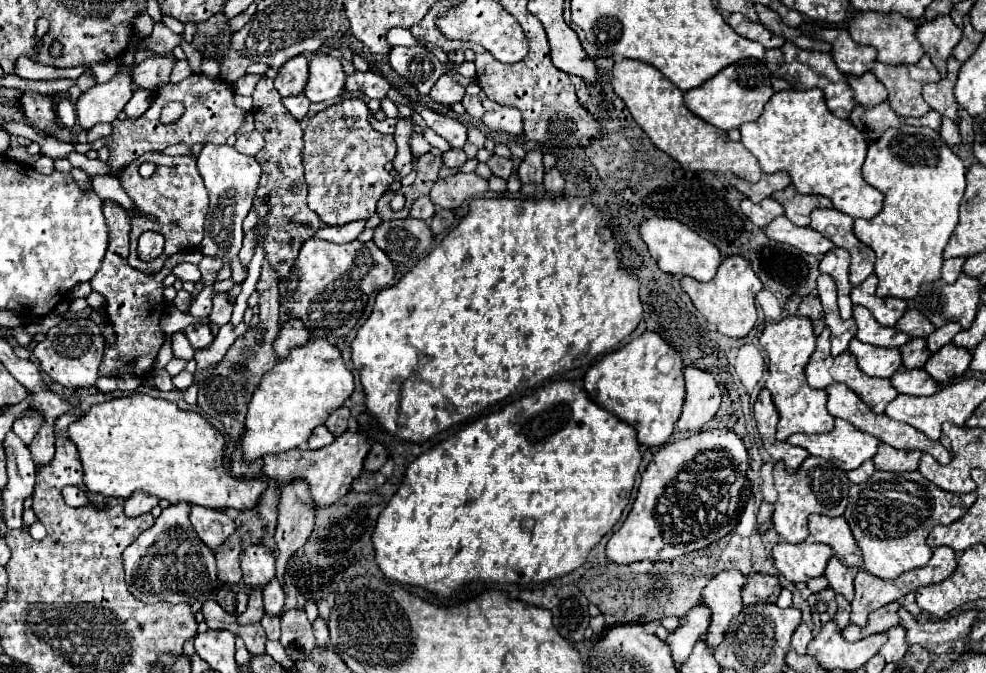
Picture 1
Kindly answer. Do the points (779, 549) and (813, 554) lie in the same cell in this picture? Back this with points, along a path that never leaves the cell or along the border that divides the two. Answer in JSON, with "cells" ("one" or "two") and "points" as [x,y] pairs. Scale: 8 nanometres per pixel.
{"cells":"one","points":[[812,553]]}

